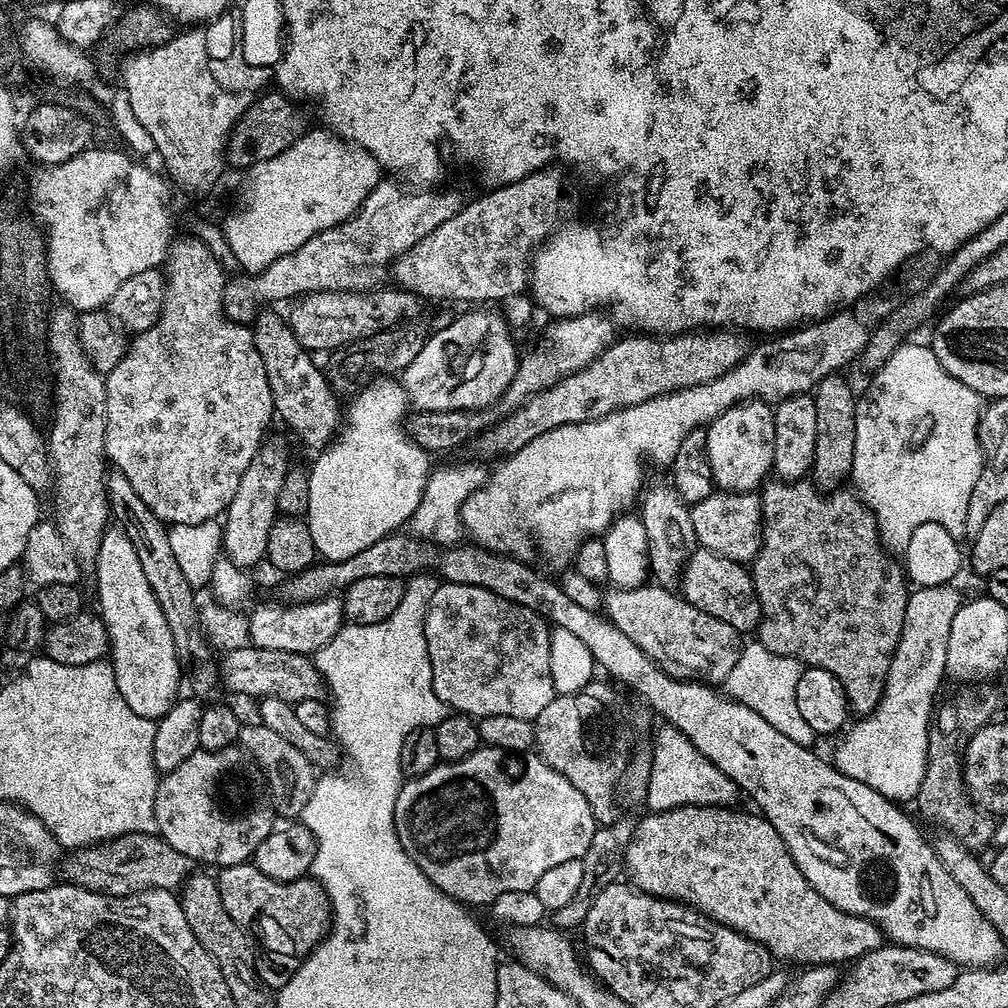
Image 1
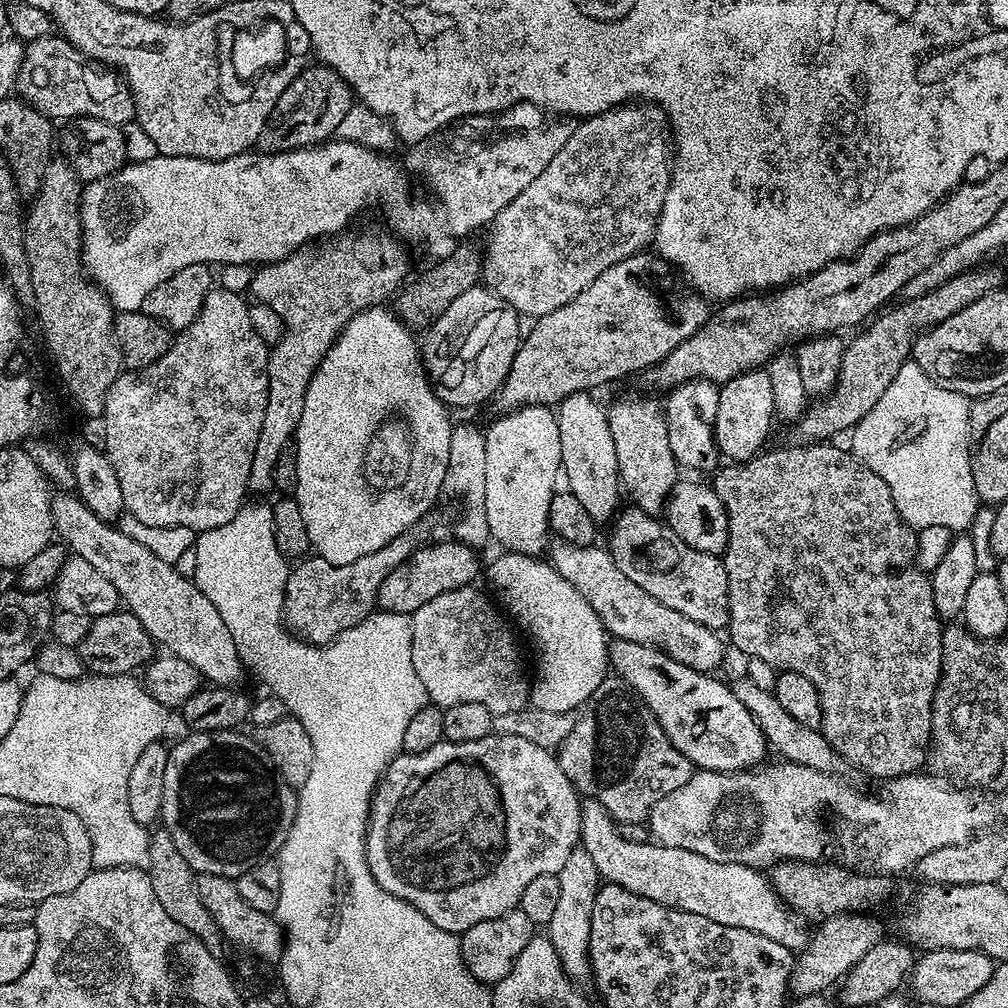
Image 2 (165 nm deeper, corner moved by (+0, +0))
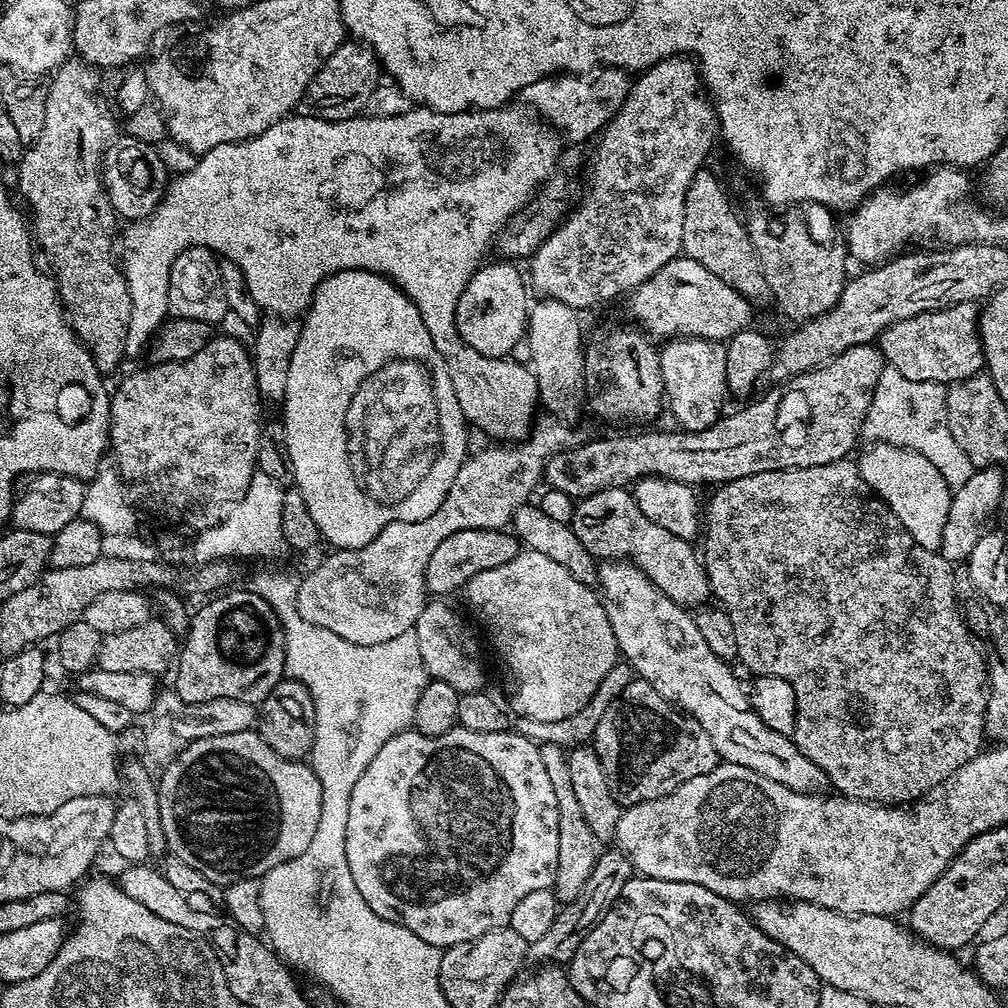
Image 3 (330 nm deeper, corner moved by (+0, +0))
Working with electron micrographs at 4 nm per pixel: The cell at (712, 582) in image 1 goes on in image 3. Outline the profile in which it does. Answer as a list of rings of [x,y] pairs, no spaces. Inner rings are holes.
[[[627,487],[598,490],[598,494],[577,499],[575,506],[570,527],[590,555],[606,562],[626,560],[636,564],[642,574],[646,574],[646,578],[650,578],[650,582],[654,582],[654,586],[678,606],[696,610],[709,603],[712,587],[697,549],[695,552],[689,541],[650,522],[650,518],[638,510],[638,502]]]

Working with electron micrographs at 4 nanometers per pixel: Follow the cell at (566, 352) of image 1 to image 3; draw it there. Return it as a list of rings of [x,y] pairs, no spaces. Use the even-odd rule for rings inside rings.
[[[686,255],[666,262],[646,282],[627,293],[628,316],[649,337],[661,336],[667,342],[677,338],[690,340],[718,340],[727,342],[734,334],[753,327],[753,301],[748,300],[734,286],[726,286],[718,274],[710,274],[702,262],[694,262]]]

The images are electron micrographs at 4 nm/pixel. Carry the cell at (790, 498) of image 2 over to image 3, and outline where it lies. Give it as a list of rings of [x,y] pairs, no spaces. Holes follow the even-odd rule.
[[[845,458],[838,462],[830,462],[826,466],[806,466],[805,468],[791,468],[790,470],[770,470],[766,474],[750,474],[750,478],[738,478],[728,484],[721,484],[715,489],[716,492],[706,500],[706,527],[702,532],[704,540],[704,552],[702,548],[702,559],[704,568],[708,571],[708,581],[712,587],[712,596],[717,600],[719,607],[724,609],[726,614],[730,614],[730,623],[734,626],[734,635],[738,641],[738,660],[744,663],[752,671],[753,677],[773,676],[774,678],[786,678],[790,686],[794,686],[794,698],[796,699],[796,729],[792,731],[791,738],[810,758],[810,762],[818,765],[822,771],[828,775],[828,783],[839,795],[846,796],[850,800],[869,800],[872,804],[886,804],[889,806],[908,806],[917,800],[925,799],[933,790],[939,789],[951,776],[956,775],[956,771],[966,762],[970,762],[981,752],[986,744],[986,733],[984,730],[984,715],[986,714],[986,702],[988,694],[986,685],[988,683],[988,665],[985,653],[980,653],[977,637],[971,628],[968,627],[963,616],[960,614],[960,606],[956,602],[956,568],[953,561],[941,556],[935,548],[918,546],[914,538],[898,522],[898,518],[888,508],[887,504],[872,491],[872,487],[865,482],[860,473],[859,463]]]

